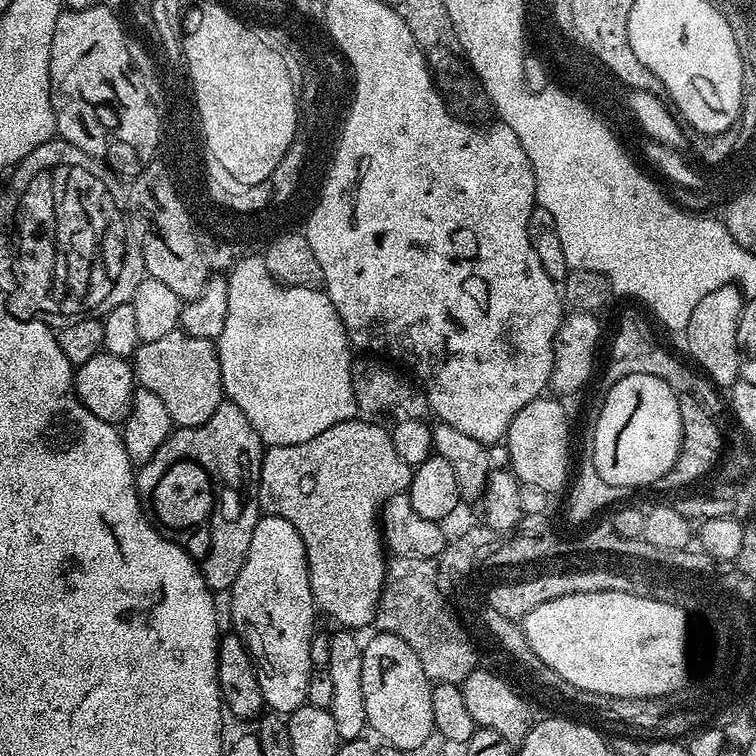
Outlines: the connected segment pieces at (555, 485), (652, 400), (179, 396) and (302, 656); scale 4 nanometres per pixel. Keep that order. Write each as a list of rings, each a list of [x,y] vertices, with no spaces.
[[[541,398],[522,406],[508,427],[506,445],[510,471],[521,485],[555,494],[570,480],[568,472],[568,412],[556,398]]]
[[[630,374],[620,376],[613,383],[596,413],[596,429],[592,432],[590,447],[593,452],[593,465],[598,474],[614,486],[637,490],[643,484],[652,484],[655,480],[663,481],[674,466],[684,439],[682,418],[680,417],[681,397],[662,378],[650,374]]]
[[[177,330],[166,334],[166,338],[158,338],[155,342],[141,344],[136,349],[134,371],[139,387],[150,390],[154,394],[158,394],[158,398],[162,398],[162,403],[166,405],[166,410],[176,428],[202,426],[202,422],[206,422],[206,418],[210,418],[210,414],[214,414],[214,410],[218,410],[218,406],[225,403],[226,397],[220,373],[220,354],[217,345],[211,340],[192,337],[186,331]]]
[[[261,515],[258,526],[250,538],[250,550],[246,550],[246,562],[242,562],[242,574],[230,590],[232,596],[231,631],[244,639],[244,645],[256,663],[258,682],[262,686],[264,703],[273,713],[287,714],[308,703],[308,687],[314,671],[310,658],[310,646],[318,617],[316,603],[312,600],[308,559],[302,538],[290,522],[281,516]]]

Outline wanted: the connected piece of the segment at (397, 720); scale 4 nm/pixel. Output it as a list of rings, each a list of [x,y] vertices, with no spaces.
[[[377,631],[363,645],[362,694],[366,697],[368,728],[376,731],[385,744],[412,754],[434,736],[434,713],[430,707],[433,682],[423,673],[414,650],[400,637]]]

